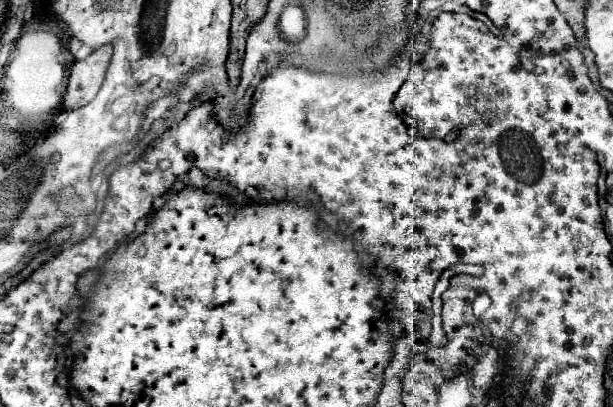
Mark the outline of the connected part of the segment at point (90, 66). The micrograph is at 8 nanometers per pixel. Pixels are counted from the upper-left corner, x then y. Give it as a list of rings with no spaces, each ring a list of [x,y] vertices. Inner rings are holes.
[[[106,45],[104,49],[98,49],[92,55],[88,55],[86,59],[76,61],[72,65],[62,111],[84,107],[86,103],[90,103],[96,97],[96,93],[102,85],[104,73],[108,69],[110,57],[112,57],[112,47]]]

